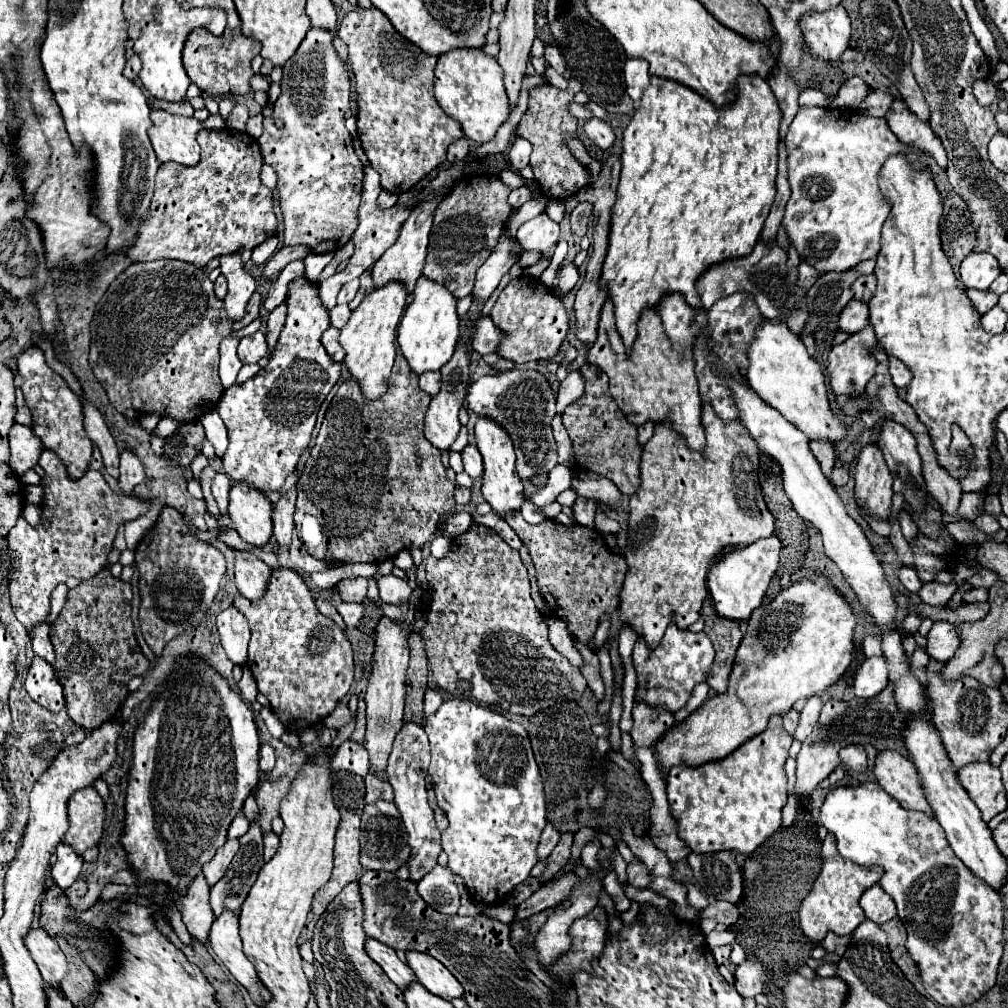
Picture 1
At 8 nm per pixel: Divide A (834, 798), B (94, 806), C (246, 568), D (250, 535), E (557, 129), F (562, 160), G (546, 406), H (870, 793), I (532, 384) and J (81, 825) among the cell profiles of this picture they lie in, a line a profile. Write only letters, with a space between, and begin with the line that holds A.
A H
B J
C
D
E F
G I

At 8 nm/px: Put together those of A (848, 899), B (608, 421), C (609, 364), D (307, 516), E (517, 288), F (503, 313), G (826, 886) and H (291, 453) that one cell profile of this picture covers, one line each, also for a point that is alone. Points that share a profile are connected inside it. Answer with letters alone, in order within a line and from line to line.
A G
B
C
D
E F
H

